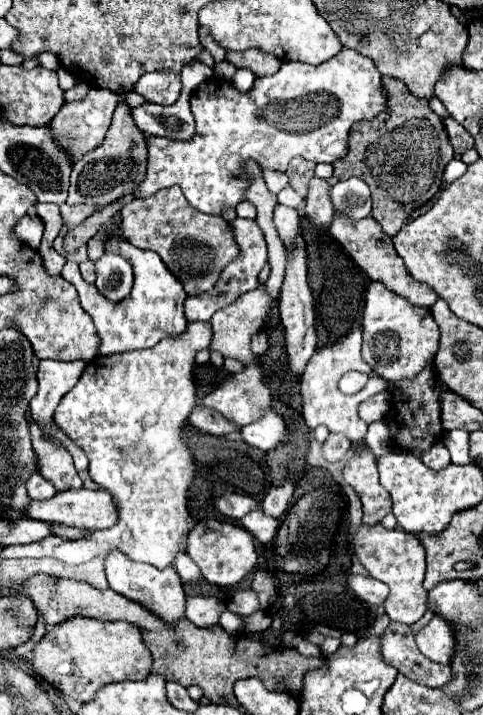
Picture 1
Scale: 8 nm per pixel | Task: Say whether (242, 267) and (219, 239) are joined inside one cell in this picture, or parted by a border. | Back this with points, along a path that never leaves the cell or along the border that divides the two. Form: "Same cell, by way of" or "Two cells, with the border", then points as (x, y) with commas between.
Two cells, with the border (188, 297), (204, 294), (212, 290), (212, 287), (219, 281), (221, 272), (239, 257), (240, 248), (235, 240), (235, 233), (231, 223)

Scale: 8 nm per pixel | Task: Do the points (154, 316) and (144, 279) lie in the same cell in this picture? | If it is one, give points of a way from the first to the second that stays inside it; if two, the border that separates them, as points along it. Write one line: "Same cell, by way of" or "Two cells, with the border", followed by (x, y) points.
Same cell, by way of (137, 294)

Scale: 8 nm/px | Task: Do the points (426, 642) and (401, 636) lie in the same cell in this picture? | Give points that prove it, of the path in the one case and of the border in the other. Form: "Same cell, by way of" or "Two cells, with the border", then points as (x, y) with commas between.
Two cells, with the border (415, 635), (414, 639), (419, 652), (422, 652), (433, 662), (450, 665)

